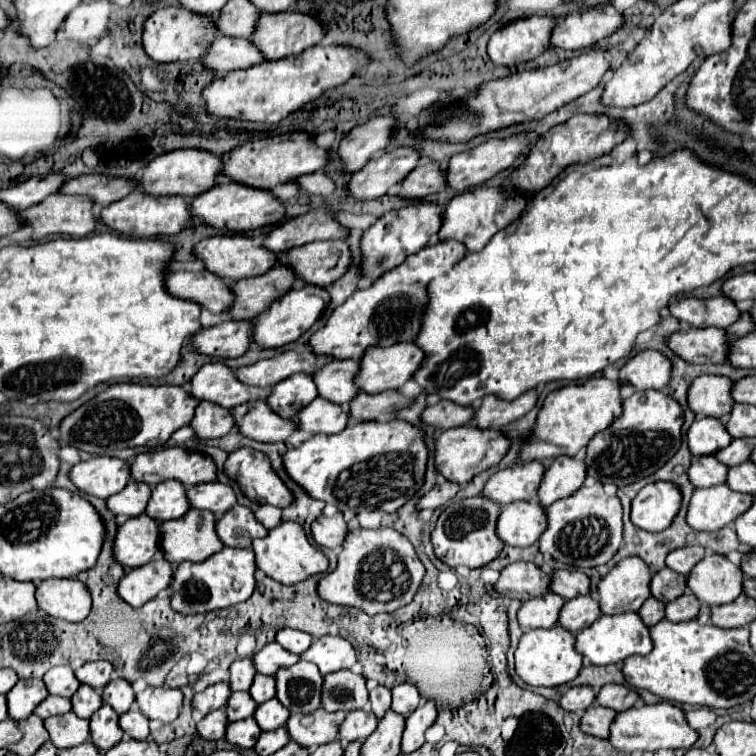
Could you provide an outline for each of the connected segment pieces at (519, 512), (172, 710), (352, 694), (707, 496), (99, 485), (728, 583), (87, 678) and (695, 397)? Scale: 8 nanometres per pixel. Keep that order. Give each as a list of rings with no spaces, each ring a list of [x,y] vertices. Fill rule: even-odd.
[[[516,501],[502,507],[496,535],[512,547],[528,547],[538,541],[540,533],[546,529],[544,507],[536,501]]]
[[[146,687],[142,693],[136,695],[136,703],[148,719],[158,719],[162,725],[168,725],[178,717],[182,693],[180,689]]]
[[[340,669],[328,673],[322,685],[322,709],[326,711],[352,711],[362,709],[368,703],[366,679],[352,673],[350,669]]]
[[[728,485],[696,489],[686,513],[686,523],[696,531],[718,531],[752,505],[752,497],[736,493]]]
[[[90,457],[88,461],[74,465],[68,477],[82,493],[108,499],[126,487],[130,465],[116,457]]]
[[[708,553],[690,571],[686,585],[706,605],[724,605],[742,593],[742,571],[726,557]]]
[[[94,661],[94,663],[84,663],[80,669],[74,671],[80,683],[86,683],[94,689],[102,689],[110,677],[112,677],[112,665],[108,661]]]
[[[700,375],[688,389],[688,407],[696,415],[704,417],[726,417],[734,405],[732,381],[718,375]]]

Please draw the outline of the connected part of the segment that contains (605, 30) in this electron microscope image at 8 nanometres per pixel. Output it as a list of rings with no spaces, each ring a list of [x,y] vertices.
[[[604,3],[598,7],[584,9],[576,15],[564,17],[552,29],[552,47],[566,49],[566,51],[580,51],[592,47],[600,39],[612,35],[620,29],[624,17],[612,5]]]

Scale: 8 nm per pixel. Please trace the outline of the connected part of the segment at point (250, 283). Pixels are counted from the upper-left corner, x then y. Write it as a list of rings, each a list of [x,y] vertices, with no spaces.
[[[278,265],[260,277],[230,281],[228,285],[234,289],[234,309],[230,309],[230,317],[236,321],[252,321],[270,305],[270,301],[298,285],[298,279],[290,269]]]

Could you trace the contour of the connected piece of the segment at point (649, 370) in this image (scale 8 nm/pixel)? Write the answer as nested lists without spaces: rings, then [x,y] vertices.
[[[640,351],[620,369],[620,383],[632,385],[634,391],[664,389],[670,381],[670,363],[660,351]]]

